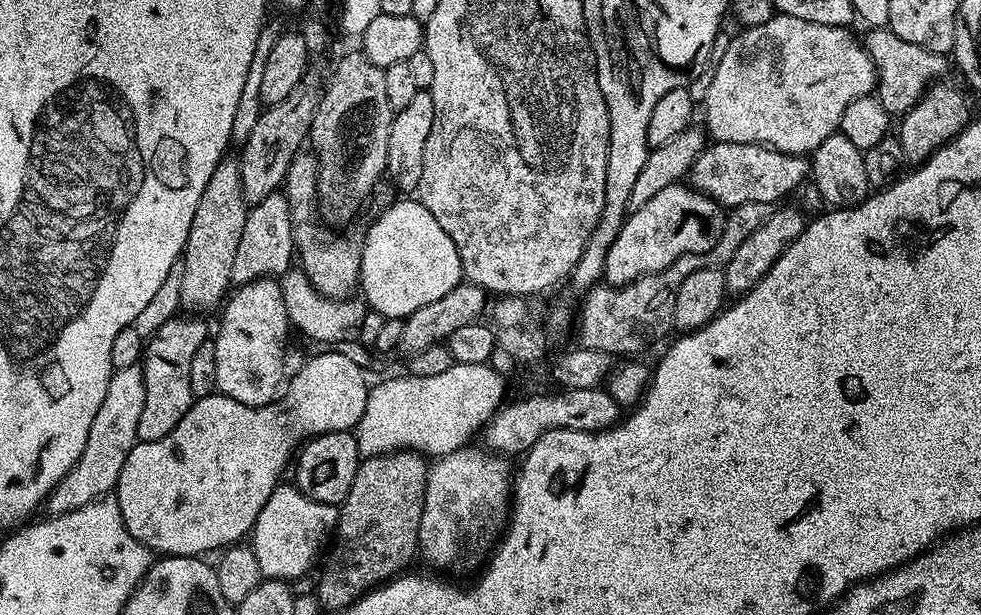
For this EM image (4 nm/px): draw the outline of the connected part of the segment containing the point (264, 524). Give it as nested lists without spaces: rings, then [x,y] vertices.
[[[291,483],[277,484],[250,533],[250,547],[258,558],[261,577],[291,582],[305,575],[312,559],[321,555],[326,541],[333,535],[338,517],[340,509],[337,505],[314,502]]]

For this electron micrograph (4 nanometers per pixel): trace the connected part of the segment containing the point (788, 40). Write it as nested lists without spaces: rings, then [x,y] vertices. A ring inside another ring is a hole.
[[[773,14],[770,22],[762,22],[762,26],[744,28],[741,31],[741,36],[733,35],[728,41],[726,54],[722,54],[722,58],[715,61],[714,67],[711,69],[710,90],[706,90],[706,98],[702,101],[702,108],[704,108],[704,121],[702,121],[702,124],[707,135],[713,141],[759,144],[769,148],[777,148],[779,152],[789,152],[795,156],[812,154],[816,148],[822,145],[822,142],[826,141],[826,138],[830,138],[831,135],[838,132],[842,122],[842,110],[846,110],[846,106],[850,106],[850,102],[854,102],[854,98],[869,95],[876,86],[876,67],[867,48],[864,47],[858,36],[856,40],[855,34],[848,31],[847,27],[822,26],[818,22],[802,22],[802,18]]]

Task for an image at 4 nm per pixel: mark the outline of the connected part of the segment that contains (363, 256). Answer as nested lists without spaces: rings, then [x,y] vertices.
[[[400,198],[397,204],[392,204],[372,225],[368,228],[368,233],[362,236],[362,247],[360,249],[360,282],[359,291],[366,301],[367,307],[372,308],[380,315],[380,318],[400,319],[414,313],[414,310],[421,309],[422,306],[435,302],[438,298],[445,297],[450,290],[454,290],[462,283],[464,271],[458,258],[458,250],[438,226],[438,221],[434,219],[434,214],[426,210],[426,206],[420,204],[416,198]]]

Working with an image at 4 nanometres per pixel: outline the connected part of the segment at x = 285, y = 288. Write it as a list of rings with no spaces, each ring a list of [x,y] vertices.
[[[296,266],[284,273],[280,280],[280,289],[282,300],[286,302],[288,323],[295,331],[297,328],[302,335],[317,340],[320,346],[344,346],[340,344],[359,338],[360,331],[364,328],[364,312],[366,313],[366,304],[363,299],[335,300],[324,296],[312,285],[310,278],[306,278],[306,274]]]

